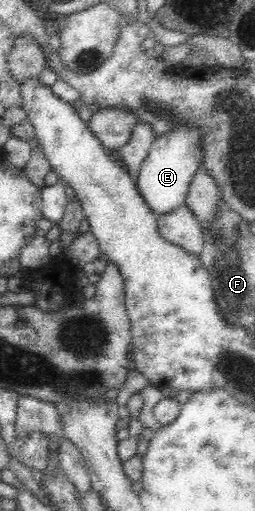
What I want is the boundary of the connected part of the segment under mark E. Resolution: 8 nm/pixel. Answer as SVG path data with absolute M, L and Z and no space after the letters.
M177 125L171 127L167 133L163 133L161 137L155 137L136 181L139 193L155 215L169 213L186 203L185 195L189 191L189 183L206 155L201 140L198 127L194 125Z

